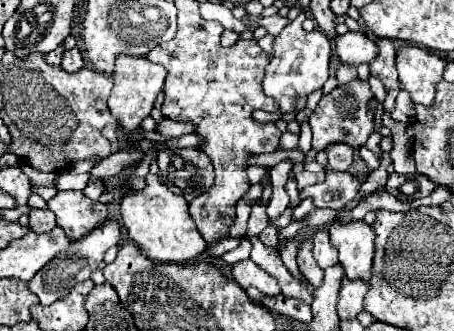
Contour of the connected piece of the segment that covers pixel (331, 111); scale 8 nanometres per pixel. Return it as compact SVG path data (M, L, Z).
M352 80L344 86L336 86L330 94L324 94L318 102L314 114L310 116L310 128L312 128L312 148L321 151L342 142L352 148L360 148L366 144L368 136L374 132L374 112L368 108L368 102L374 98L368 80Z

